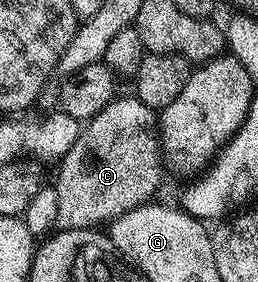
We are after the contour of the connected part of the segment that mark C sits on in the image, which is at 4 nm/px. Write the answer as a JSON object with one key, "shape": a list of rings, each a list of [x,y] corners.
{"shape":[[[118,96],[94,118],[84,123],[83,133],[74,146],[60,159],[55,189],[59,196],[57,226],[62,230],[87,230],[108,224],[121,214],[144,206],[161,186],[165,162],[161,159],[163,141],[159,129],[158,111],[152,110],[135,96]]]}

